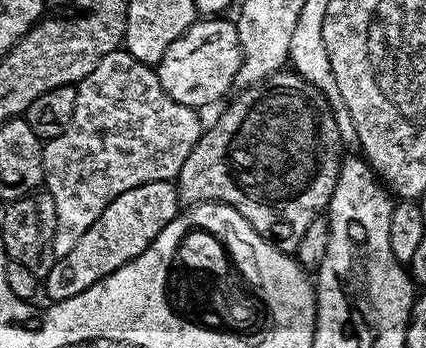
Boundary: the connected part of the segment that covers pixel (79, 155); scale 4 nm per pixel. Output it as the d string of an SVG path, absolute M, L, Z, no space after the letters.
M114 49L77 86L77 108L73 111L73 123L69 123L65 135L46 142L43 147L43 179L46 192L53 195L53 207L57 207L57 235L53 235L53 251L56 257L69 255L77 239L97 223L101 211L125 191L154 181L175 181L179 176L189 151L197 143L201 132L200 114L187 105L177 103L164 91L159 74L152 66L139 62L126 49Z

